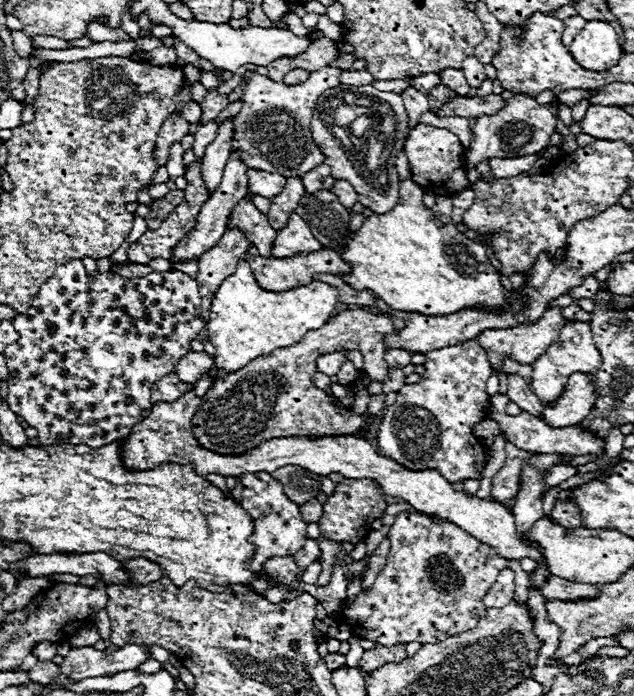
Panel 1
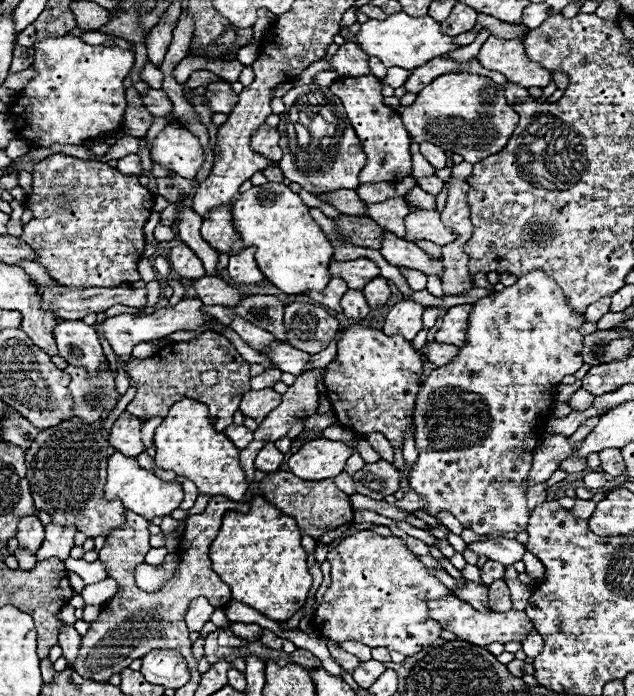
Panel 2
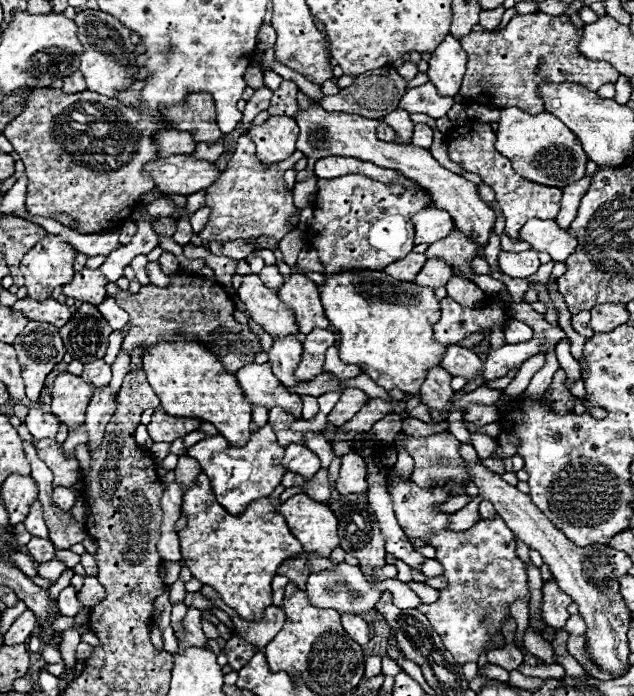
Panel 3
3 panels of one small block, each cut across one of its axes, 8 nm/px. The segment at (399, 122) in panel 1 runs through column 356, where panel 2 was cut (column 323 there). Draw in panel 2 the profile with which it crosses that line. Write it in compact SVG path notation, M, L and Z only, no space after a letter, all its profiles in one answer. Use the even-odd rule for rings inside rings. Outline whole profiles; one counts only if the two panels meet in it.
M304 84L292 88L286 96L282 96L286 110L280 114L280 148L284 150L282 160L278 166L284 172L284 178L290 182L298 182L306 192L318 196L324 192L336 192L336 190L356 190L358 188L358 174L366 166L366 154L362 150L362 144L350 126L342 102L330 92L330 88L318 86L318 84ZM290 110L306 112L306 114L320 114L328 124L328 134L324 138L312 138L306 128L300 122L290 122Z

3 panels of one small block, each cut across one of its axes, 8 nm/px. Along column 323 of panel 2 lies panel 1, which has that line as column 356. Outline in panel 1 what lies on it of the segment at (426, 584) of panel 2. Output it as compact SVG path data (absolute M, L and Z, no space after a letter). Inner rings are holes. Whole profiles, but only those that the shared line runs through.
M408 510L402 512L398 520L392 524L388 538L390 554L386 566L380 572L380 578L376 578L374 586L366 594L360 592L356 602L350 608L344 608L344 614L338 616L338 620L342 620L350 628L352 636L372 640L380 646L410 642L436 644L458 632L474 628L486 612L482 598L488 592L488 588L496 582L498 574L506 568L508 560L504 560L490 546L464 532L460 526L448 524L444 520L438 522L426 514Z

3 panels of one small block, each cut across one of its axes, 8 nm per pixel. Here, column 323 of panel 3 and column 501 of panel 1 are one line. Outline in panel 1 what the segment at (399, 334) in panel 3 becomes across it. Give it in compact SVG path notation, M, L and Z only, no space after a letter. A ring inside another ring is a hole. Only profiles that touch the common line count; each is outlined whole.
M404 180L400 184L400 198L398 198L398 204L386 212L386 214L372 214L364 220L362 228L354 234L350 234L346 238L346 246L344 246L344 252L342 252L342 258L344 262L350 266L350 272L342 276L342 280L346 284L350 284L352 288L356 290L370 290L374 292L378 298L382 298L392 310L400 310L400 312L420 312L420 314L426 314L426 316L436 316L436 314L454 314L456 310L462 310L462 308L470 308L470 306L486 306L486 308L494 308L494 306L502 306L506 302L506 294L504 294L504 288L500 284L500 272L496 272L496 268L490 264L488 256L486 256L486 248L482 244L478 244L476 240L470 240L466 238L460 230L456 230L456 226L452 224L450 220L450 214L452 214L452 198L450 196L436 196L436 204L432 208L426 208L424 202L424 190L412 182L412 180Z

